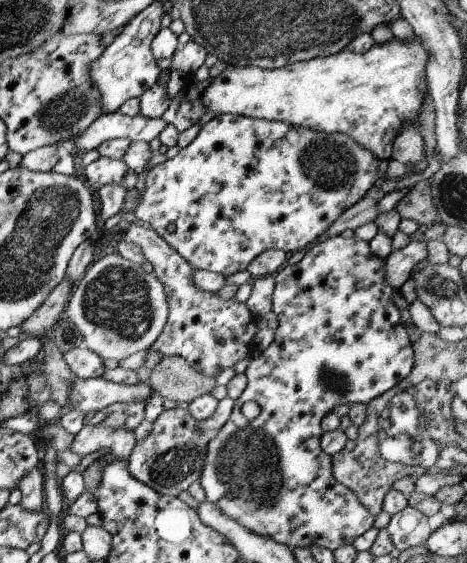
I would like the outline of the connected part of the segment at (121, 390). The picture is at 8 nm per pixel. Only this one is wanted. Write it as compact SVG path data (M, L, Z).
M74 378L74 384L68 394L67 411L57 421L69 434L78 434L84 425L84 416L88 412L96 412L106 406L130 402L145 403L153 390L144 383L136 385L120 385L104 378Z

